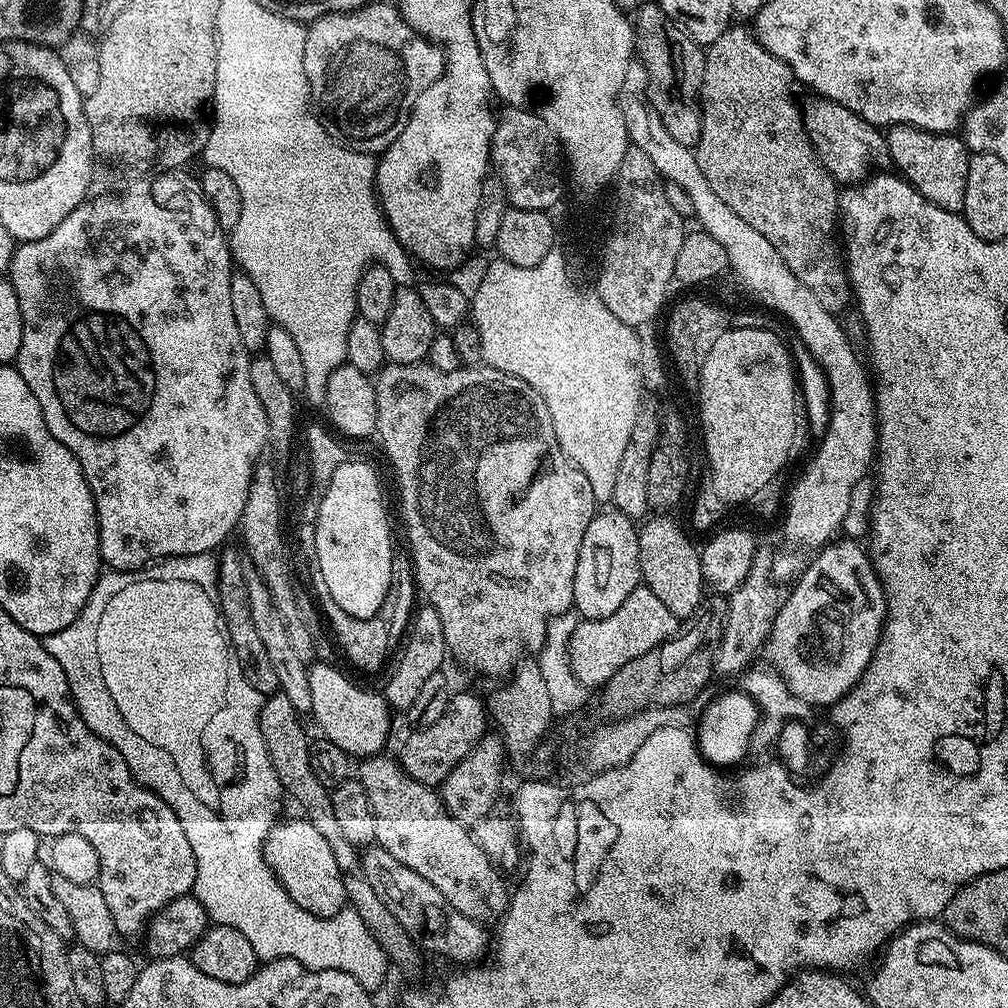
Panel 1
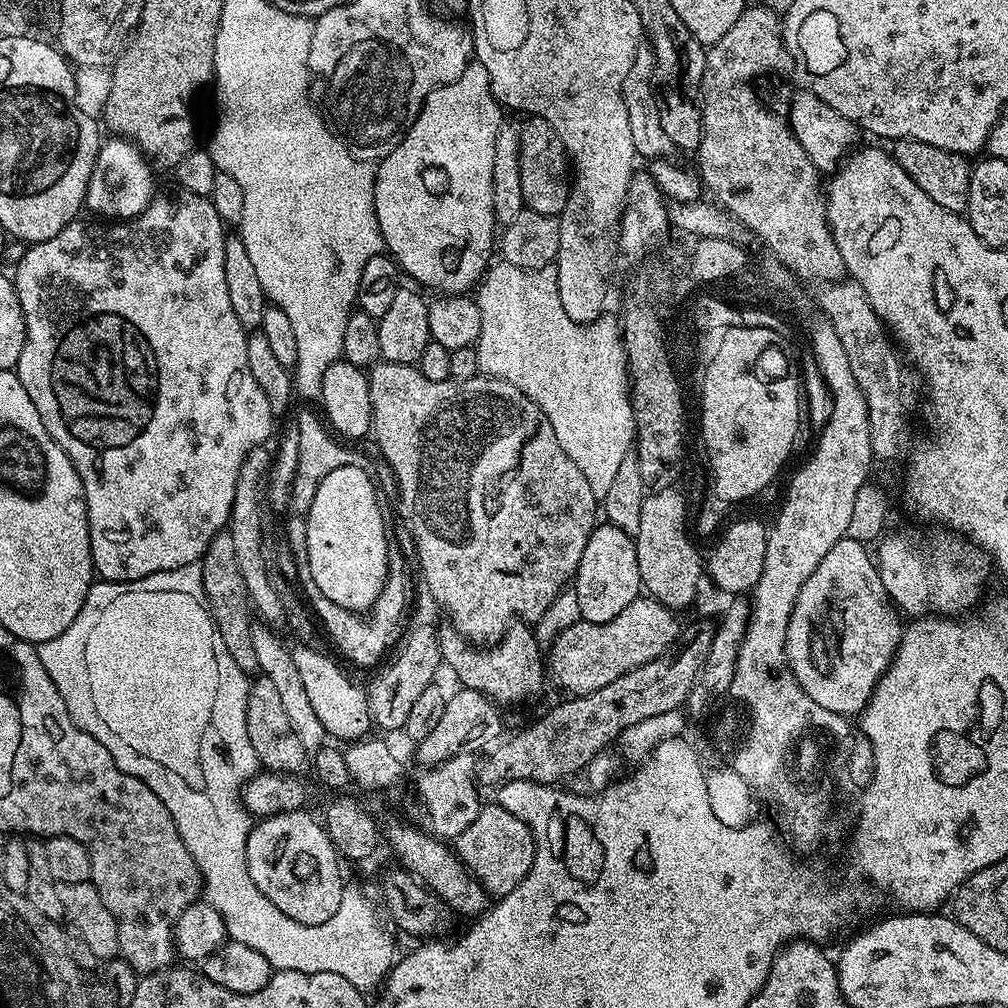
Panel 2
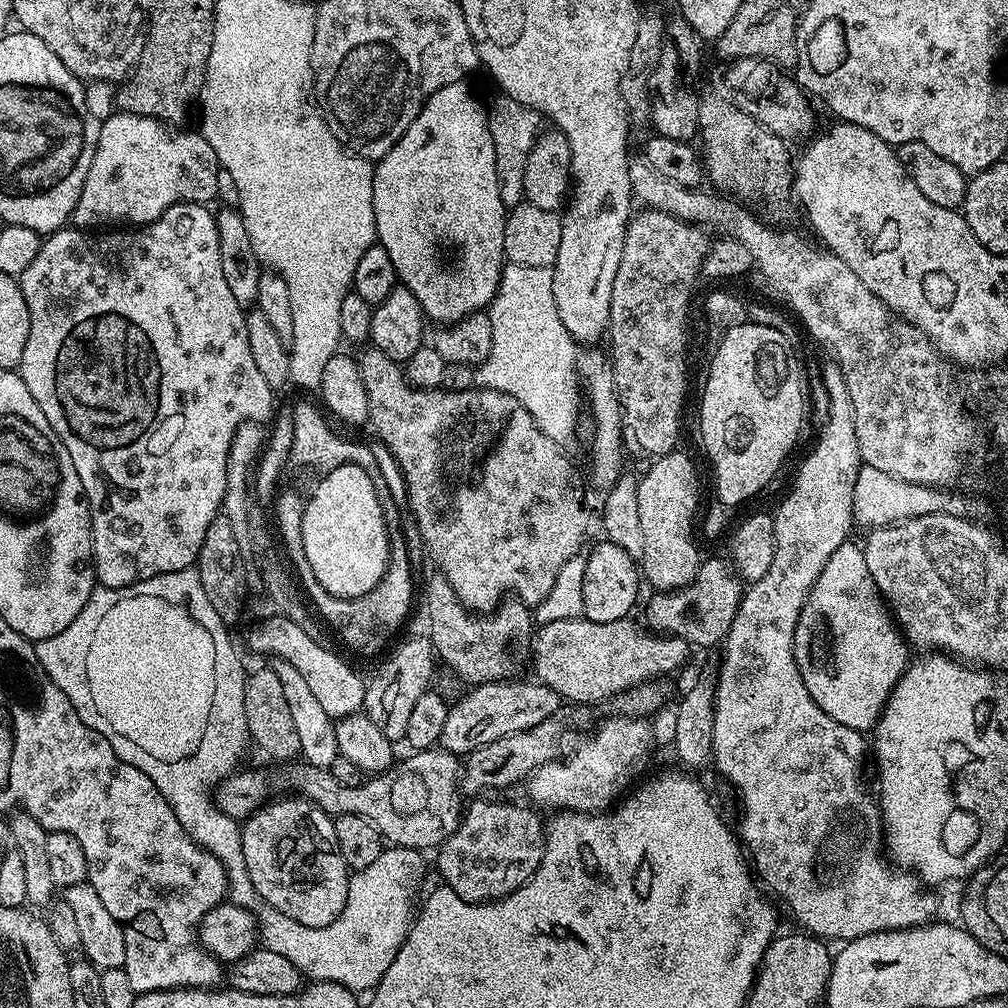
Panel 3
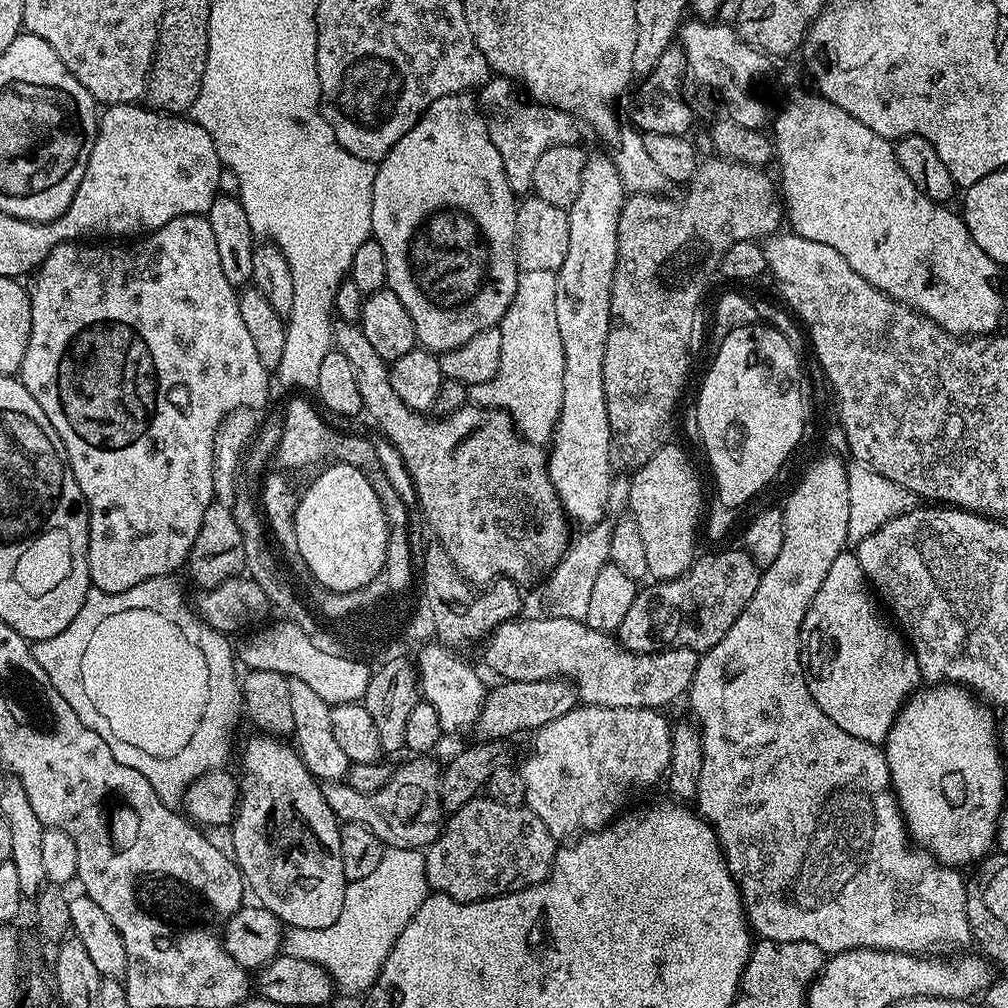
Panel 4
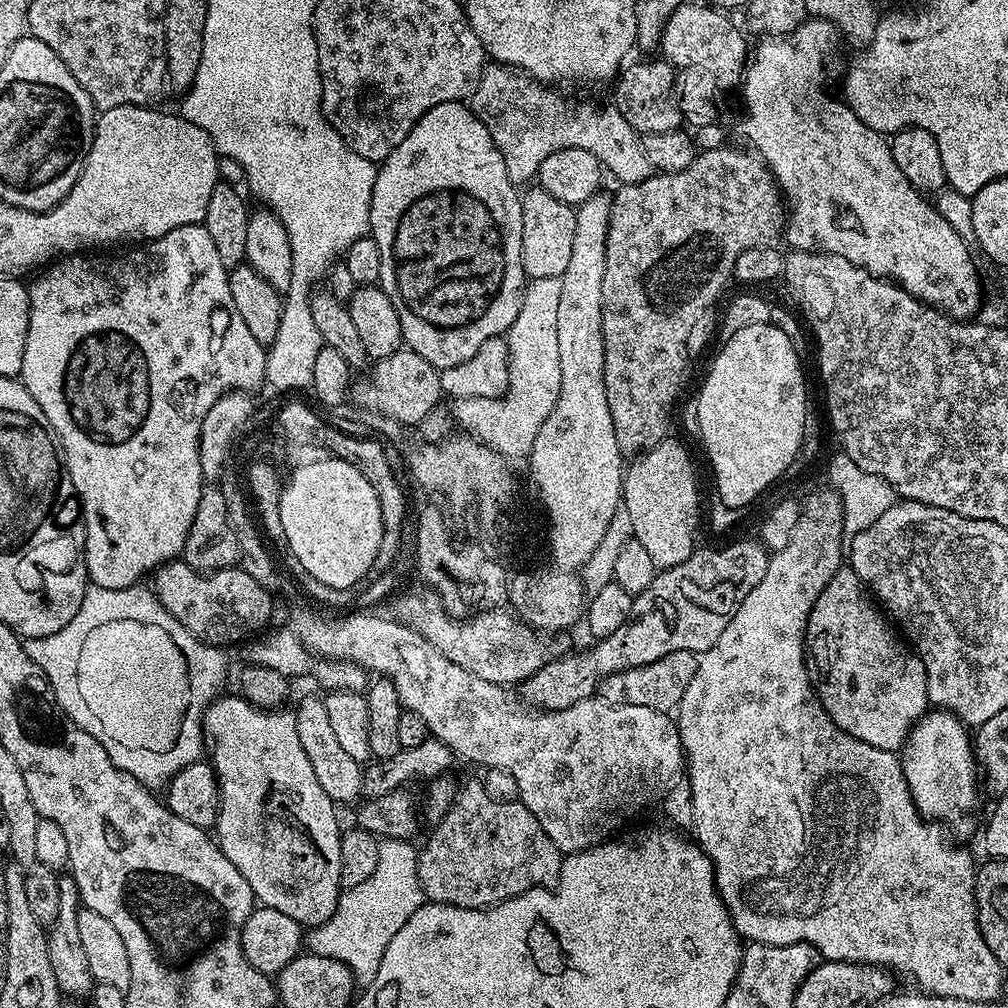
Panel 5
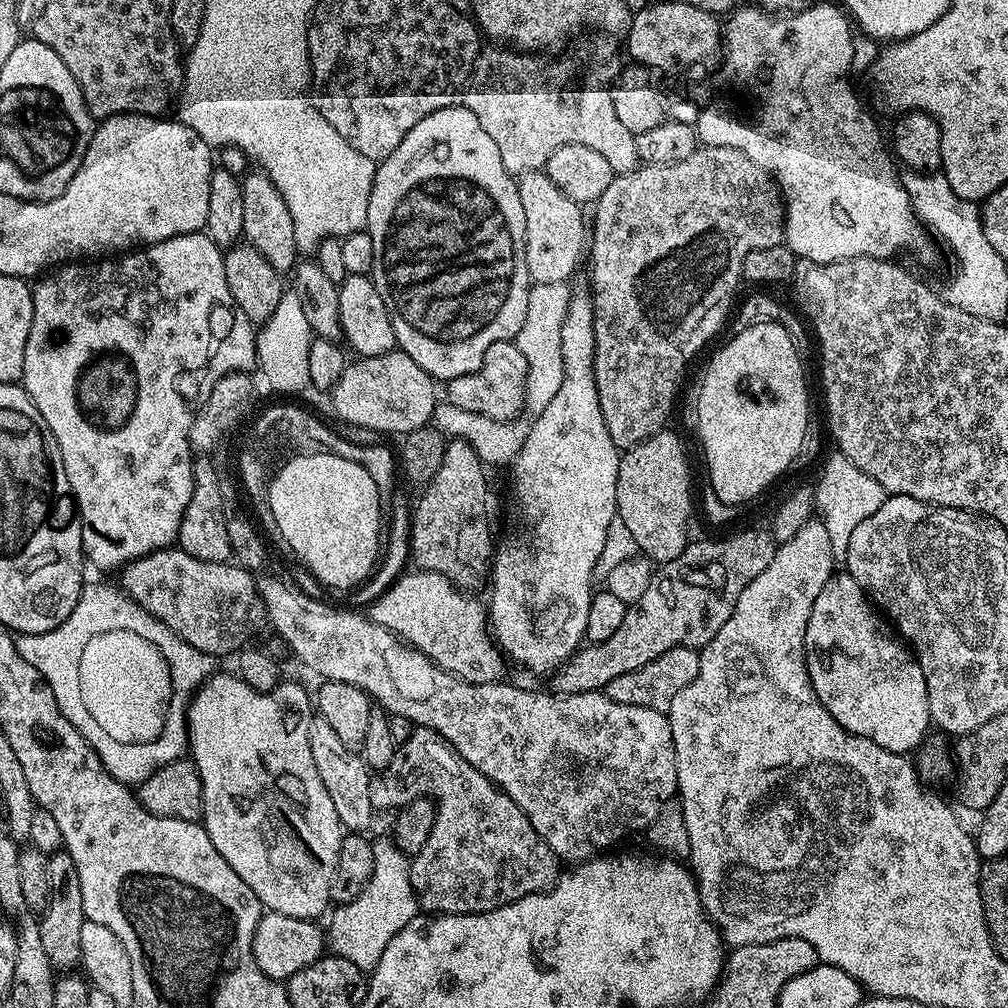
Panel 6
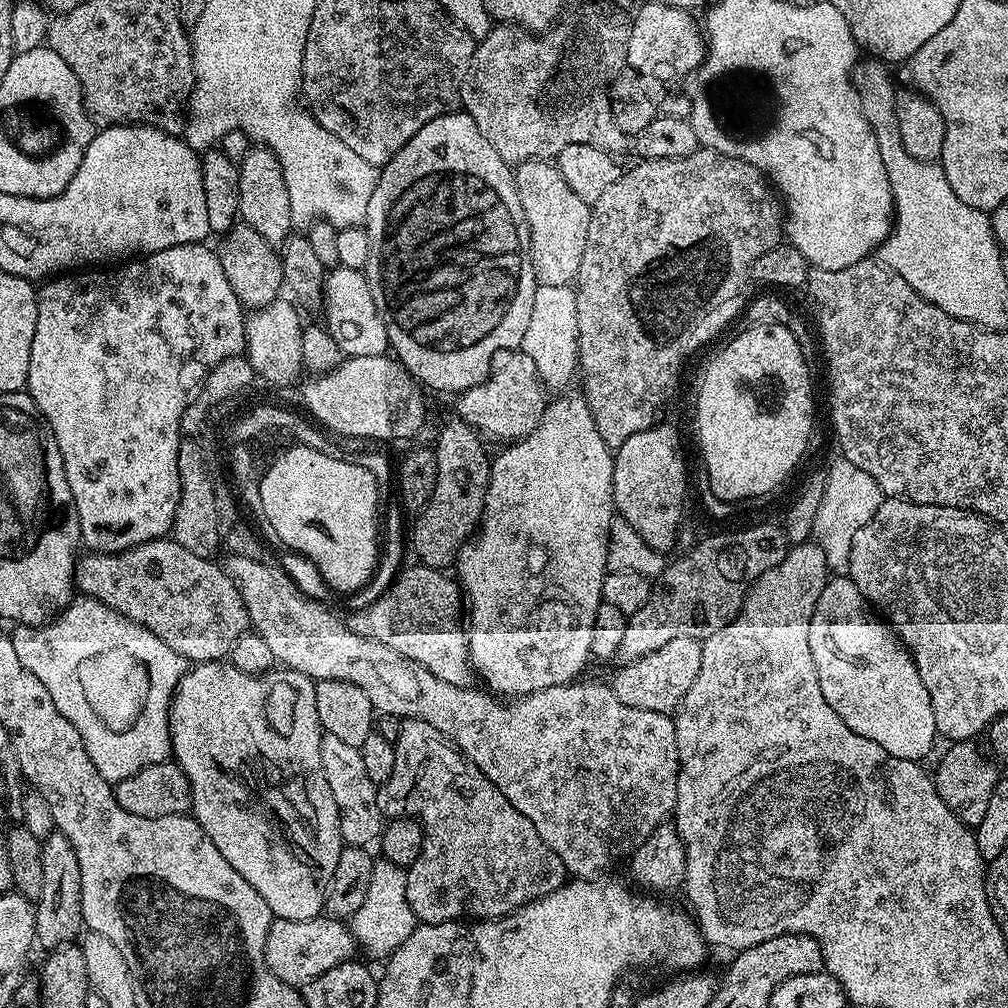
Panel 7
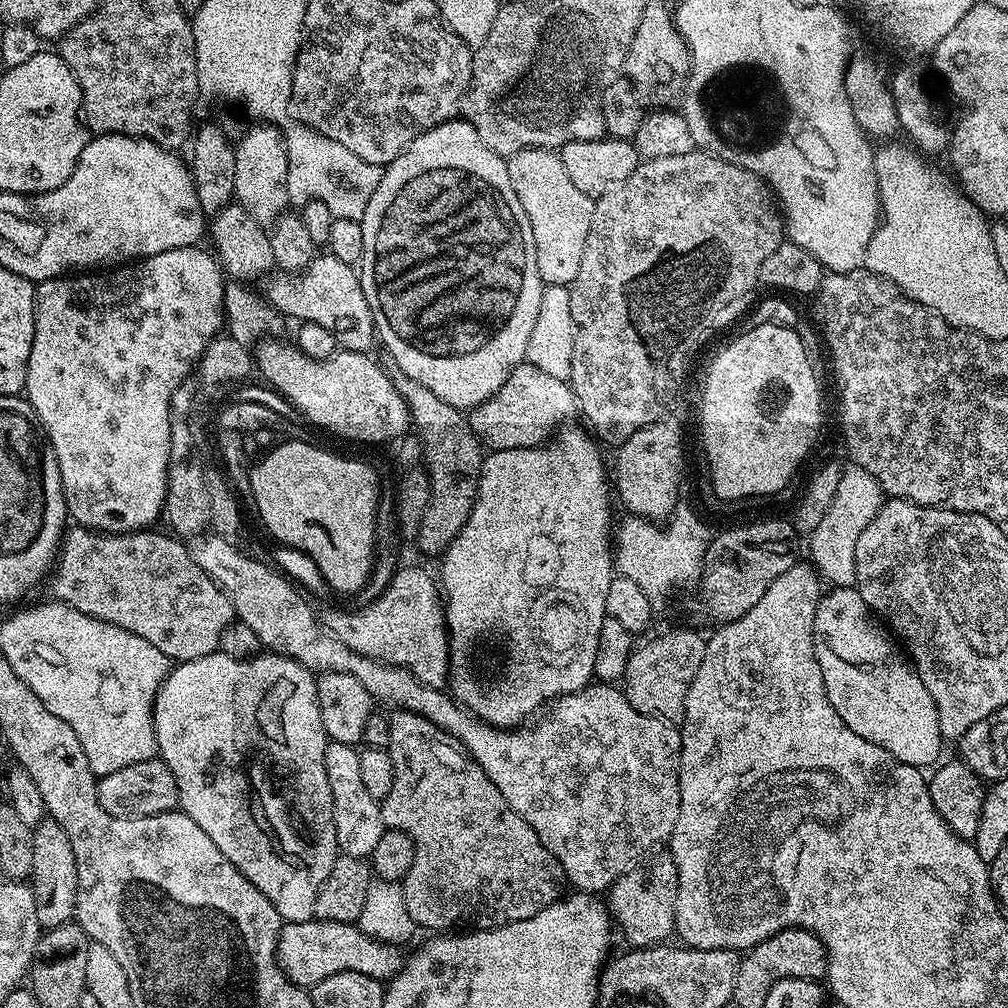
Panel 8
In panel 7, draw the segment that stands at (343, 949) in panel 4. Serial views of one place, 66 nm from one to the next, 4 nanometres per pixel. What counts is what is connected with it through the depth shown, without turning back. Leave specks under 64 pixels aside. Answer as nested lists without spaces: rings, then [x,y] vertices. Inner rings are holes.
[[[380,858],[373,863],[370,874],[370,886],[366,890],[366,898],[362,906],[350,917],[350,929],[357,945],[364,948],[372,956],[387,958],[392,951],[410,936],[418,923],[414,910],[410,910],[410,902],[406,898],[406,882],[408,873],[403,867]]]

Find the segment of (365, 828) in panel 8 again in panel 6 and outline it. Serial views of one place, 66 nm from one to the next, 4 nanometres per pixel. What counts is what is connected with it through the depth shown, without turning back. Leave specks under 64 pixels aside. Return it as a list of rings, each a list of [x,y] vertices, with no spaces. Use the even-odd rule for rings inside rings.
[[[316,714],[307,723],[311,757],[314,758],[319,777],[322,778],[322,783],[326,786],[331,801],[334,802],[334,810],[338,810],[341,825],[349,833],[363,833],[364,827],[371,822],[372,815],[374,815],[368,793],[372,781],[368,765],[363,759],[357,758],[346,746],[342,746],[338,733],[327,724],[326,718]]]

